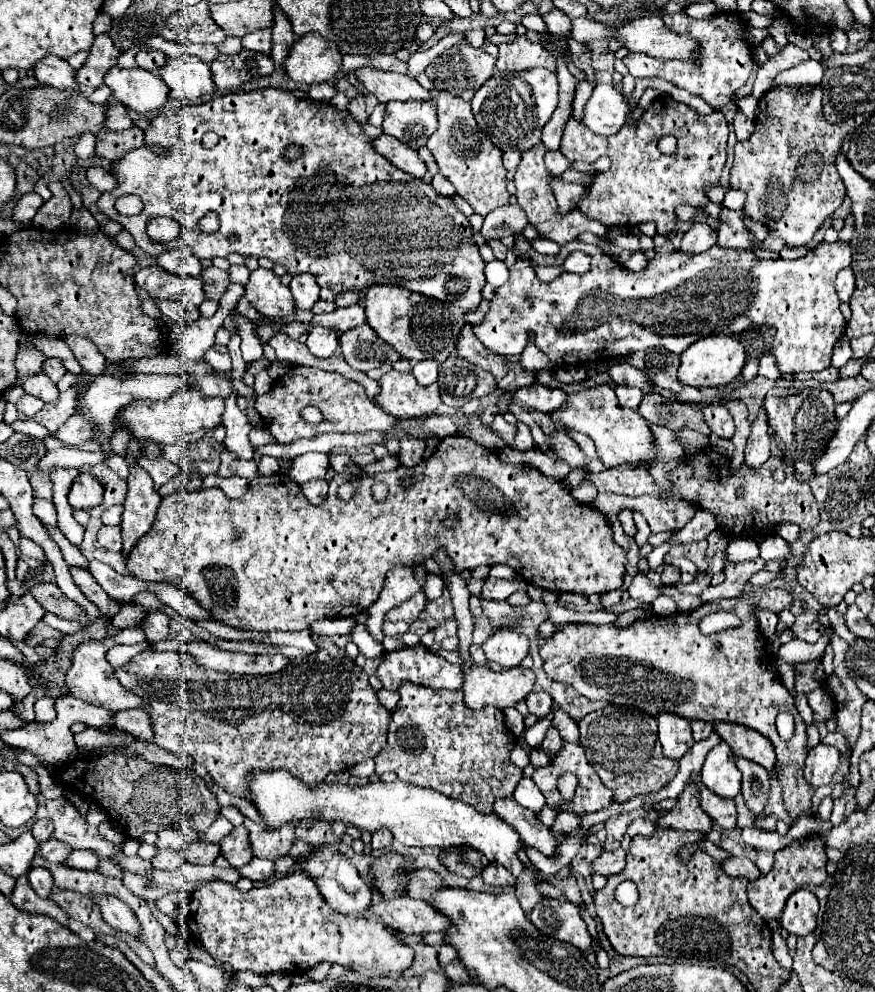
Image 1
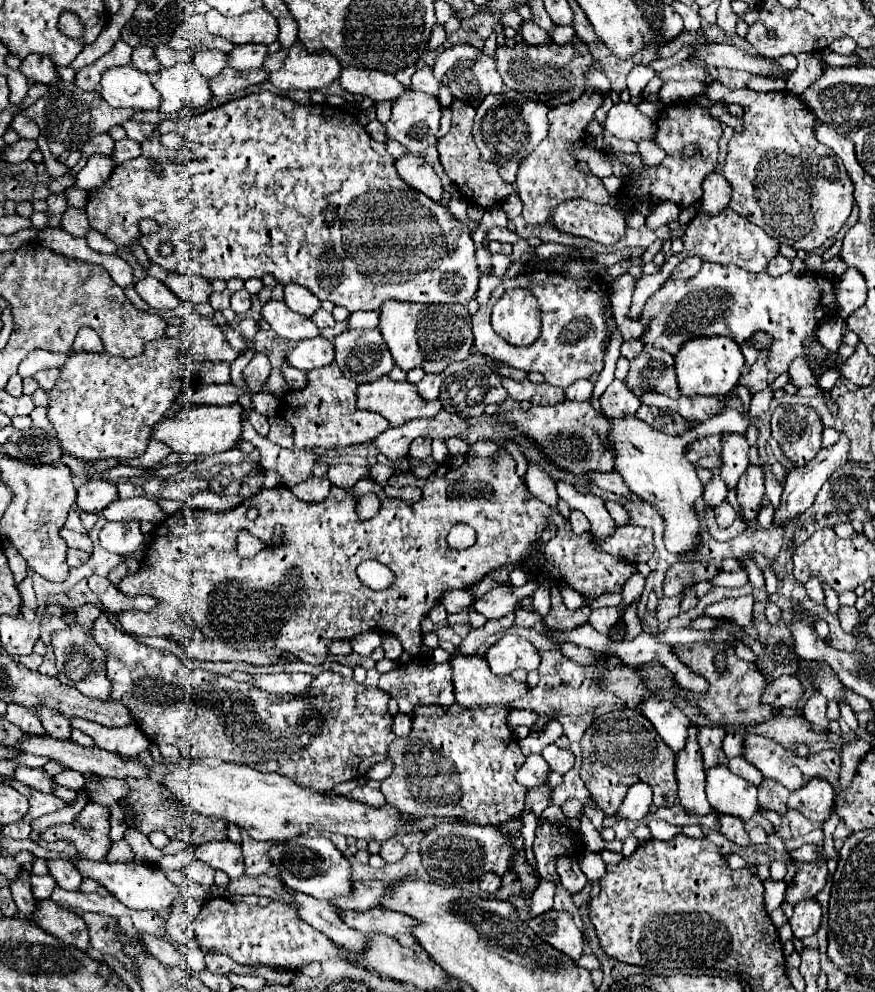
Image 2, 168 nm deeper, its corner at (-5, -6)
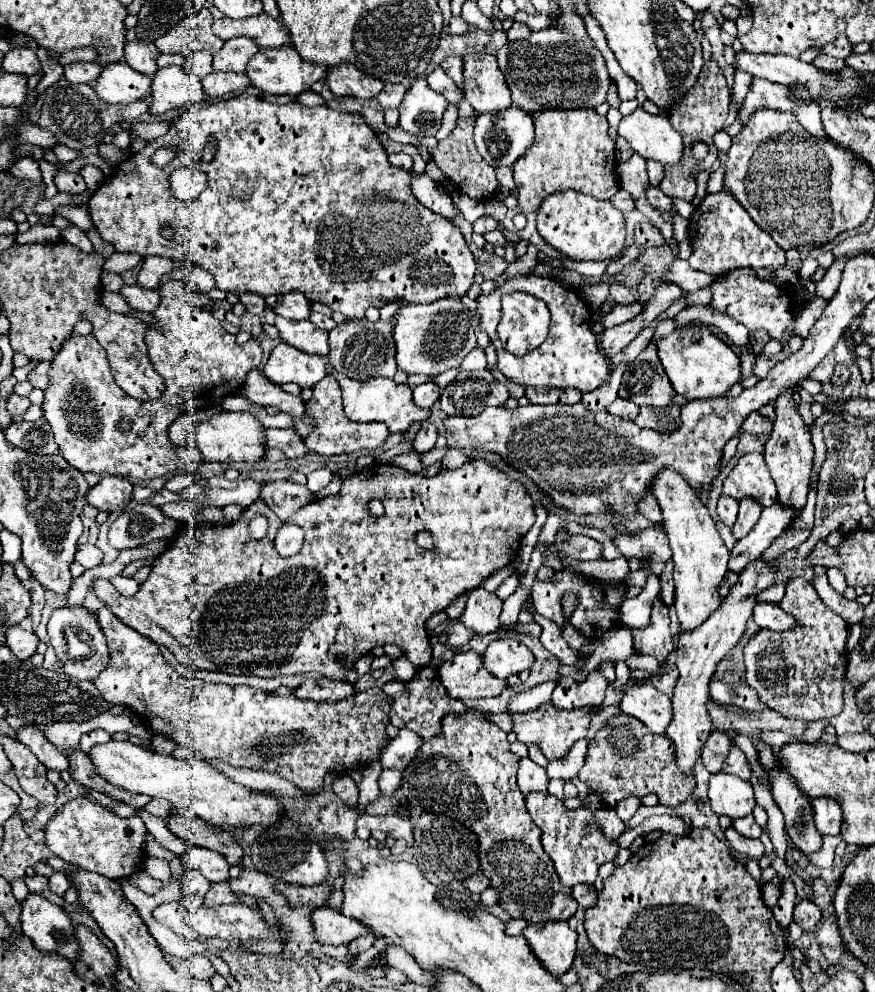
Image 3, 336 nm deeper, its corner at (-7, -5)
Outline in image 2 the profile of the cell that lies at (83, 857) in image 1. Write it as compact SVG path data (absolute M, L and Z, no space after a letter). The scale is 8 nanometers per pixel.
M58 858L58 860L50 860L48 868L60 888L64 888L64 890L78 890L80 888L82 876L78 876L78 868L72 862Z

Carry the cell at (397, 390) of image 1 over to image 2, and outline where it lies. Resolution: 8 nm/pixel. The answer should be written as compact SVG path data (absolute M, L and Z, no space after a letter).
M382 376L358 386L358 408L372 410L388 418L390 426L402 426L414 418L430 418L442 410L440 400L422 400L410 382L392 382Z

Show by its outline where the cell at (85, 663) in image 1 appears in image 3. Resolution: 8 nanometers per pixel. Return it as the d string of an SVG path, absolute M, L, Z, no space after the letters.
M82 607L56 609L48 623L48 635L50 635L50 645L54 647L58 659L64 665L64 673L78 681L96 679L110 661L104 633L100 631L96 619L92 615L88 615L88 611L84 611Z

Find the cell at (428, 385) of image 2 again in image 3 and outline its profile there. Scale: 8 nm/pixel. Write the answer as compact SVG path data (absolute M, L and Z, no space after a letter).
M426 381L426 383L418 385L418 387L414 387L414 393L412 393L412 395L414 395L414 403L416 403L416 407L430 409L430 407L438 401L438 397L440 397L440 389L438 389L436 383Z

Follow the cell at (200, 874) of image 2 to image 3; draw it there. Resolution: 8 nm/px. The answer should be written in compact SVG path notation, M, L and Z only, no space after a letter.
M186 871L184 877L184 887L182 887L182 897L192 897L192 895L198 895L198 897L204 897L210 889L210 883L208 879L204 879L198 871Z

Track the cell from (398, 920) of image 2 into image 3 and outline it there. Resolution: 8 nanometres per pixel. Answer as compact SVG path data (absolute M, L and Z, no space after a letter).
M328 907L314 909L310 913L310 921L314 925L318 943L324 943L324 945L346 945L356 937L372 933L362 923L356 923L356 919L344 917L342 913L332 911Z

